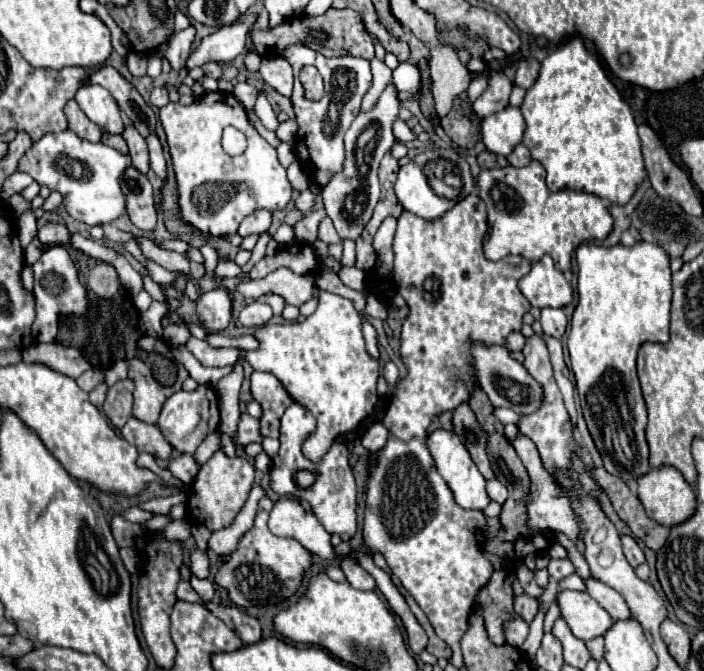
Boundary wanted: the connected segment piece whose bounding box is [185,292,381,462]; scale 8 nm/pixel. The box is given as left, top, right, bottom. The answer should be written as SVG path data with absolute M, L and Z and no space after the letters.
M319 292L319 306L309 318L303 322L265 324L255 328L253 336L259 340L257 350L211 348L195 336L185 342L185 348L207 368L223 368L233 366L237 360L247 360L255 370L271 372L283 384L287 394L315 416L317 428L303 440L301 450L307 460L319 462L335 438L355 430L377 404L381 364L365 350L359 312L351 300Z

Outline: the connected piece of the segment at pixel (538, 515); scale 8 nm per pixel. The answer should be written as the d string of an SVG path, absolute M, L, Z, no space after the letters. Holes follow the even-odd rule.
M519 434L513 440L513 448L519 454L519 458L521 458L521 462L529 474L529 480L531 480L531 486L527 492L527 526L531 530L559 530L575 542L579 552L583 552L581 540L577 536L579 528L577 528L577 516L573 516L573 510L571 510L571 500L561 496L561 490L555 484L555 480L549 476L549 472L545 472L545 468L541 468L541 460L537 456L537 448L533 448L533 442L525 440L525 436ZM557 496L561 496L561 498L557 498Z

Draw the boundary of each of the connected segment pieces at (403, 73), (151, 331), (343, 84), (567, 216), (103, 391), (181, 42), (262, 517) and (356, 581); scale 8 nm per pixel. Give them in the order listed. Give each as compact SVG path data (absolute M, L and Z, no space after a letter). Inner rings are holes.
M401 62L397 70L393 70L393 76L401 76L401 98L407 98L413 92L419 92L421 80L419 80L419 68L411 66L407 62Z
M153 302L147 312L141 314L141 330L147 336L163 336L161 318L169 310L167 302Z
M293 44L283 50L283 58L293 66L295 72L295 90L291 94L293 112L297 118L297 140L303 140L309 152L309 164L307 168L313 170L313 180L319 184L325 184L333 172L341 170L345 152L343 152L343 136L349 130L349 124L359 114L361 98L365 96L367 88L371 86L371 68L367 60L353 58L353 56L339 56L339 58L327 58L315 50L311 50L305 44ZM311 64L319 70L319 74L325 80L325 96L319 102L309 102L303 96L303 86L299 82L299 70Z
M531 160L523 168L487 168L477 176L479 198L487 206L489 234L483 242L487 260L501 260L507 254L519 254L529 262L549 254L559 270L569 270L573 250L589 240L603 240L613 228L607 204L595 194L559 190L549 192L545 186L545 168Z
M101 382L101 384L99 384L95 390L91 390L91 392L89 392L89 402L91 402L93 406L101 408L101 404L103 404L105 396L107 396L107 386Z
M189 26L187 30L179 32L179 34L173 38L173 42L169 44L169 48L167 48L167 52L165 52L165 58L169 58L173 70L183 70L183 68L185 68L185 60L187 60L189 52L191 52L191 42L193 42L193 38L195 38L195 28Z
M261 498L259 510L255 516L255 524L239 538L237 550L231 554L231 560L225 562L217 574L215 584L229 592L229 598L235 606L275 606L285 598L295 594L301 584L305 568L311 564L311 554L291 538L279 538L269 532L267 518L273 508L269 498Z
M343 556L339 564L341 564L343 572L347 574L347 582L349 582L353 588L357 588L357 590L375 590L375 588L377 588L373 576L371 576L369 572L365 572L359 564L355 564L349 556Z

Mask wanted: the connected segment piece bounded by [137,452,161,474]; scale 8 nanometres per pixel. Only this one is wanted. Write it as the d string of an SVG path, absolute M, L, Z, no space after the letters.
M139 453L137 464L139 464L141 468L149 468L149 470L151 470L151 472L155 472L155 474L161 474L161 468L157 466L155 458L153 458L149 453Z

